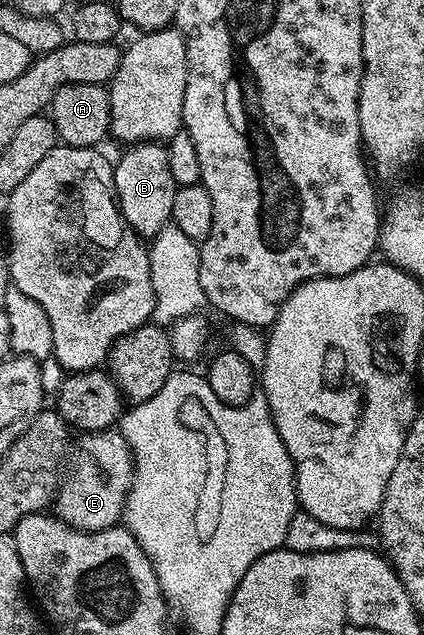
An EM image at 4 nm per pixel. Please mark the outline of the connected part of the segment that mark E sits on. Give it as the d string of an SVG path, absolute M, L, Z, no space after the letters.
M115 427L102 429L100 433L83 433L81 439L91 445L91 458L79 462L75 472L62 480L59 492L53 498L54 516L69 527L86 533L114 529L120 524L135 474L131 448Z

